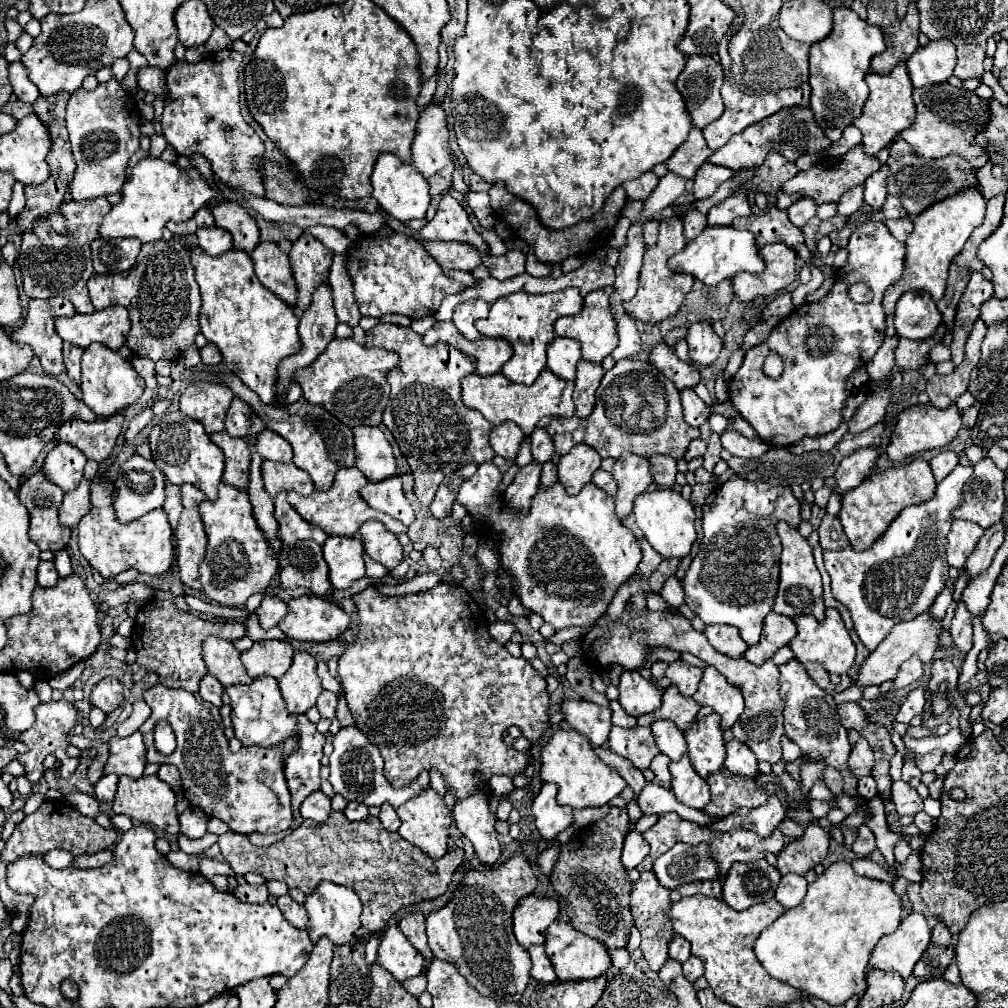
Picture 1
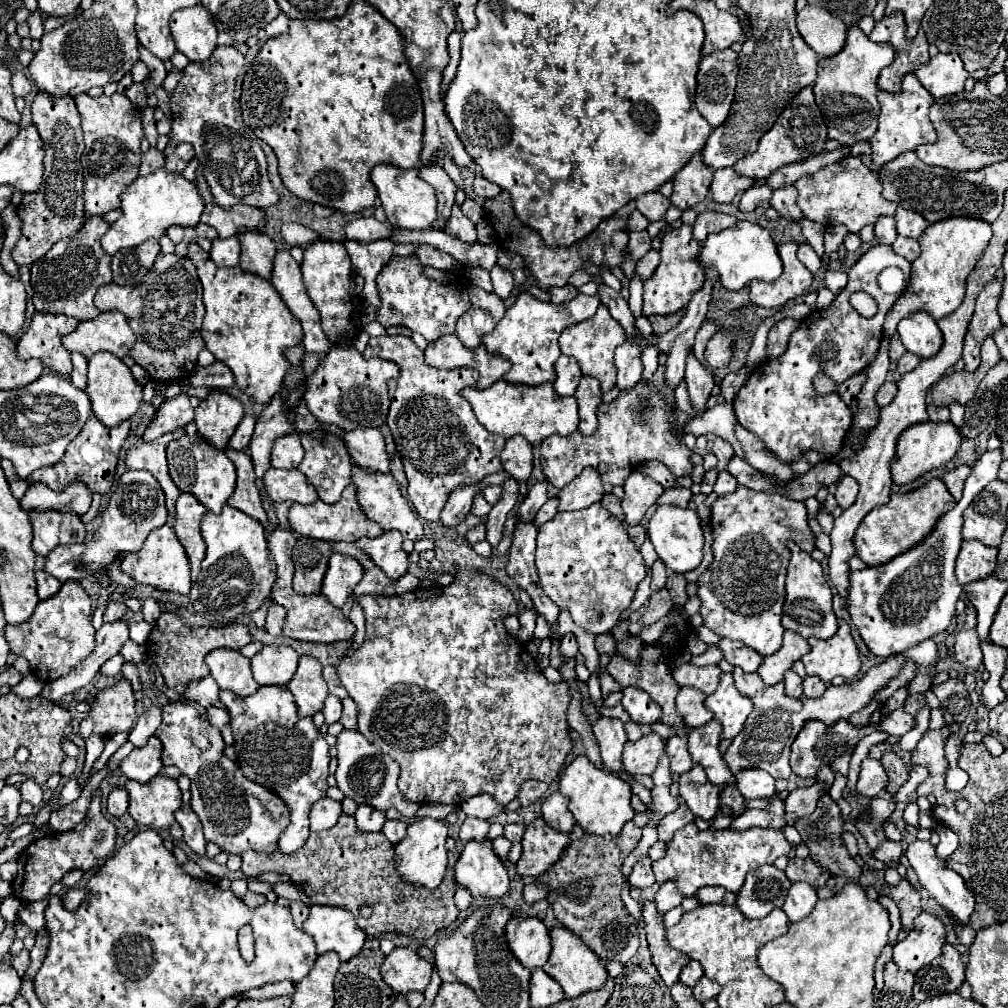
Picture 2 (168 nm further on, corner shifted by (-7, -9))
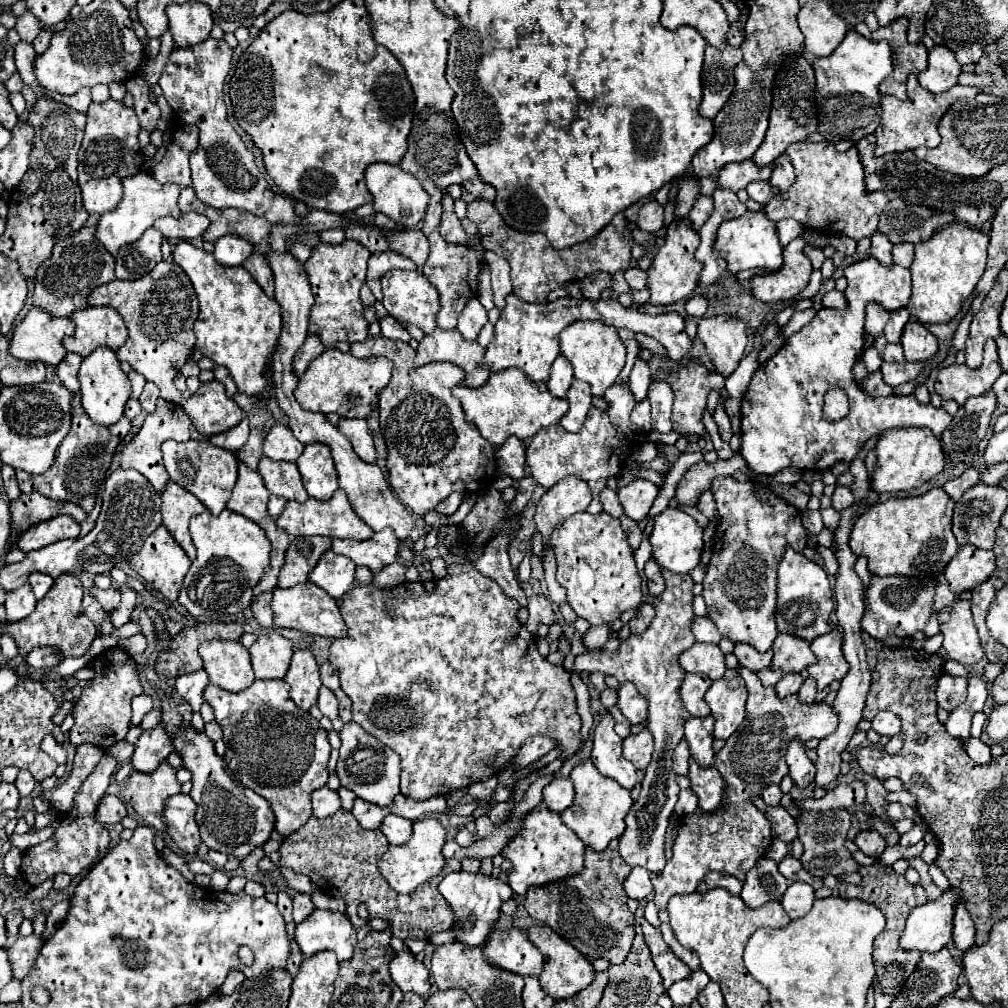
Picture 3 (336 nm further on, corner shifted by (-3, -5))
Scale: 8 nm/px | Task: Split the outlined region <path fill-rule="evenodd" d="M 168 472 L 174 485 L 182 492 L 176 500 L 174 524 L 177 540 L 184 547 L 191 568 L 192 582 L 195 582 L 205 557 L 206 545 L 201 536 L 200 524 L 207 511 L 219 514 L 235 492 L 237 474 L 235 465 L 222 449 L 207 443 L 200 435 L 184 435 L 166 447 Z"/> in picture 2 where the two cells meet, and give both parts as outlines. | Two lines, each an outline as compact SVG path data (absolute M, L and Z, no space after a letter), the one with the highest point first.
M184 435L175 439L166 447L168 472L174 485L181 492L190 493L199 503L216 514L222 512L229 497L235 492L237 474L235 465L222 449L217 449L207 443L200 435Z
M182 492L176 500L174 524L177 540L184 547L191 568L192 582L195 582L205 557L206 545L201 536L200 524L207 513L205 505L199 503L190 493Z

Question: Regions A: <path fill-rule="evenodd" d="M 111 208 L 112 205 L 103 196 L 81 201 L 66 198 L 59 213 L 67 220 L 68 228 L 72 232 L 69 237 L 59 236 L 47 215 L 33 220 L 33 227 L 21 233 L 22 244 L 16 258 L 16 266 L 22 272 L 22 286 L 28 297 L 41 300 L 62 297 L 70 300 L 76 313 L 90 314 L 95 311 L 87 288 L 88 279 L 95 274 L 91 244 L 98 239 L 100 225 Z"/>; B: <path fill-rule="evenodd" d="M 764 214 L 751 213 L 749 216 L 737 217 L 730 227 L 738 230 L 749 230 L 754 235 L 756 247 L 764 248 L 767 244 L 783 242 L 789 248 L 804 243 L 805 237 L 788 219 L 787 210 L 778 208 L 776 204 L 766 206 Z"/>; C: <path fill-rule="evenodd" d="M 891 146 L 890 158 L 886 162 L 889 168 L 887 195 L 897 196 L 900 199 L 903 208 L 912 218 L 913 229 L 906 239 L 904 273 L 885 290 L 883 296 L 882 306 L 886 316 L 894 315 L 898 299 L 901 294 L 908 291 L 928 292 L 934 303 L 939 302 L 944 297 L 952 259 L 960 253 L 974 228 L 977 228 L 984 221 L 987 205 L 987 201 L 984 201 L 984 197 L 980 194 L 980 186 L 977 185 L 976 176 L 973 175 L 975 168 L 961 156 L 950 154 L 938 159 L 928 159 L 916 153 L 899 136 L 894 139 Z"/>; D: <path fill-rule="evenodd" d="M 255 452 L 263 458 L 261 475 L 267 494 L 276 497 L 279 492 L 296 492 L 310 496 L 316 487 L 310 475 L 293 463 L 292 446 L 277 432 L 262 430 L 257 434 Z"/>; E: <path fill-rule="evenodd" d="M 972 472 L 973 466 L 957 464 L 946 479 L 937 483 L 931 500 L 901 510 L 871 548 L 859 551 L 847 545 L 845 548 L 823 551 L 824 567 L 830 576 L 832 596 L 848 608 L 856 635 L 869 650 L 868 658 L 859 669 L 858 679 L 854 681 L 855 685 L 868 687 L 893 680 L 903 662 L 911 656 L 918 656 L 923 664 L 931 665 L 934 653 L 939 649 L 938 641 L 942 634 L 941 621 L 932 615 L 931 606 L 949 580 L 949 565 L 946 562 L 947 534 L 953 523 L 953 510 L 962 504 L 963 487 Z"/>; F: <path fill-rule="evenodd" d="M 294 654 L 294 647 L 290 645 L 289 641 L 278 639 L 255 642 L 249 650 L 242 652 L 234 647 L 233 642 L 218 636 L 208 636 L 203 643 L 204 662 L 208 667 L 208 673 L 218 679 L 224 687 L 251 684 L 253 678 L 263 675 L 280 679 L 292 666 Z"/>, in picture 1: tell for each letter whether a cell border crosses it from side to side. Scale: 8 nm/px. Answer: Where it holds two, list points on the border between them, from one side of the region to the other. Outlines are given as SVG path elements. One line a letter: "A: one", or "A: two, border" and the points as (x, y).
A: one
B: one
C: two, border (977, 186), (967, 186), (955, 194), (939, 199), (912, 218)
D: two, border (263, 460), (278, 461), (292, 462)
E: two, border (930, 607), (928, 606), (912, 619), (897, 623), (869, 653)
F: two, border (241, 652), (239, 654), (240, 661), (245, 671), (252, 678)

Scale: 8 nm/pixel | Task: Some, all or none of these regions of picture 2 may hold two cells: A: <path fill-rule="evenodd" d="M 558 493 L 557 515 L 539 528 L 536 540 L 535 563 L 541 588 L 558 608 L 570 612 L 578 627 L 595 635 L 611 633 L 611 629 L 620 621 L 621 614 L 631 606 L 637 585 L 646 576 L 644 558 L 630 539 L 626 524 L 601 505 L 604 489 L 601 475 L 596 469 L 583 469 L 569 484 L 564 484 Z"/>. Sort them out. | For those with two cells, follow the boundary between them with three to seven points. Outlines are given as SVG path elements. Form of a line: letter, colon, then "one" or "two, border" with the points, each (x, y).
A: two, border (599, 502), (593, 502), (589, 506), (578, 510), (558, 512)

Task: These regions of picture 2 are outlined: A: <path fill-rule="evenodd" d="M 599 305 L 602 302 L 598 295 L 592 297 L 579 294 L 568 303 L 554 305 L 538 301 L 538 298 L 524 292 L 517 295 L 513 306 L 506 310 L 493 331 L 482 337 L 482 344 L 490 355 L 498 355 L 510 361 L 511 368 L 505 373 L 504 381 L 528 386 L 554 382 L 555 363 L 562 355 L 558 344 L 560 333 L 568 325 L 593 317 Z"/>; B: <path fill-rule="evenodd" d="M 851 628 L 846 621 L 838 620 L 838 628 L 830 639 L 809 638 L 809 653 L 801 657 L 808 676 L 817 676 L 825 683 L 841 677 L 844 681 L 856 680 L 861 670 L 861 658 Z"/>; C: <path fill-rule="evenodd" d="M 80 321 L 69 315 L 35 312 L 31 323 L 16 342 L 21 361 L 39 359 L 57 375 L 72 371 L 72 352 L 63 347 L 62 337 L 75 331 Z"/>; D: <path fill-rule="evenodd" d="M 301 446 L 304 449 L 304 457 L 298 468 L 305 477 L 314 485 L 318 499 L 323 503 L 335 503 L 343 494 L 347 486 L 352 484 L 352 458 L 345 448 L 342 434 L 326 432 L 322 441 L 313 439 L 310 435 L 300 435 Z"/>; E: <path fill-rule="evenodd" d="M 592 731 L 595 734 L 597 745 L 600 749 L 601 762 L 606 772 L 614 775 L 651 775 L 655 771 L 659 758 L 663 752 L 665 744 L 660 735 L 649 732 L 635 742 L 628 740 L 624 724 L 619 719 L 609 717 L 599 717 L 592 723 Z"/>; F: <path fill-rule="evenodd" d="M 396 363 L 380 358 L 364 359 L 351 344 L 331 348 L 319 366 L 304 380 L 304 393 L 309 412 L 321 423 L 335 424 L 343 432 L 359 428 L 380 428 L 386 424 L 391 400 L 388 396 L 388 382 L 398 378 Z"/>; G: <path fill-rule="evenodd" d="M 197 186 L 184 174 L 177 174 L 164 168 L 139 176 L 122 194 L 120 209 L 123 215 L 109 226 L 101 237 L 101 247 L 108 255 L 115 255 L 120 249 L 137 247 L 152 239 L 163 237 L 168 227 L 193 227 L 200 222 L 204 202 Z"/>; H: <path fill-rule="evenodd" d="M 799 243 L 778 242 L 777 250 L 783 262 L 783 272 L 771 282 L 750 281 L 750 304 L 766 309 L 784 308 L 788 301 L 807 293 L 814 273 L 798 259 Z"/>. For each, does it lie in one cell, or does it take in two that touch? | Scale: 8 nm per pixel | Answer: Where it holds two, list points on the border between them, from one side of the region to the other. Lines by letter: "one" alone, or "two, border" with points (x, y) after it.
A: one
B: one
C: one
D: one
E: two, border (628, 740), (624, 744), (621, 754), (622, 765), (627, 772)
F: one
G: one
H: one

